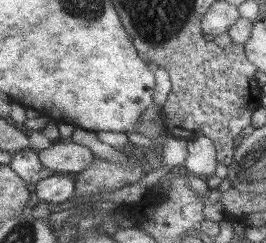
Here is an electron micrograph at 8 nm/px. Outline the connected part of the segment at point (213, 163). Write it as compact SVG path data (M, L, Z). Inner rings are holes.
M209 137L190 140L187 148L189 154L184 167L189 173L204 178L215 175L220 163L215 143Z

